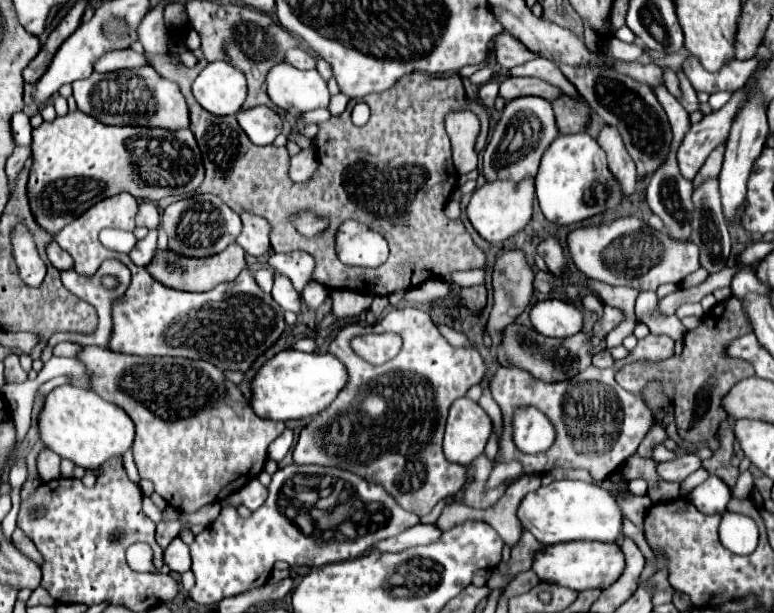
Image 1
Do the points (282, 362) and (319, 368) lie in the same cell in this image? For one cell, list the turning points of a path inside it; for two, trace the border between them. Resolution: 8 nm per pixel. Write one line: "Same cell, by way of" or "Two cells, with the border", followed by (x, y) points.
Same cell, by way of (294, 360)

